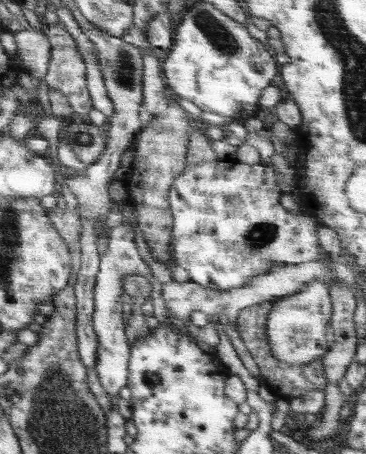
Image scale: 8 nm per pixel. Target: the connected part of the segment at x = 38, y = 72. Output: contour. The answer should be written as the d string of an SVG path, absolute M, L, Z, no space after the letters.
M27 29L16 33L19 44L17 56L22 59L23 68L32 79L46 78L50 72L53 46L46 34L44 31L29 31Z

